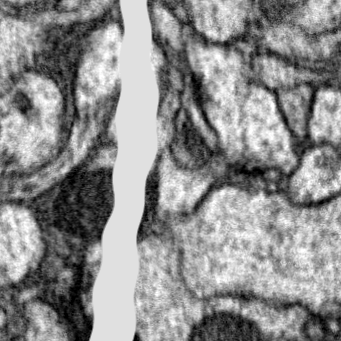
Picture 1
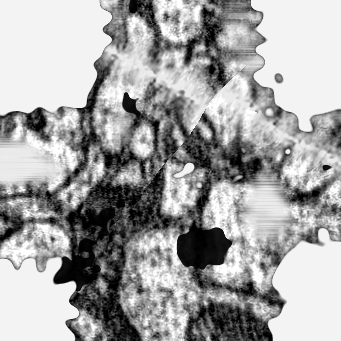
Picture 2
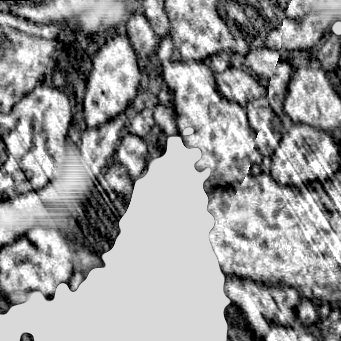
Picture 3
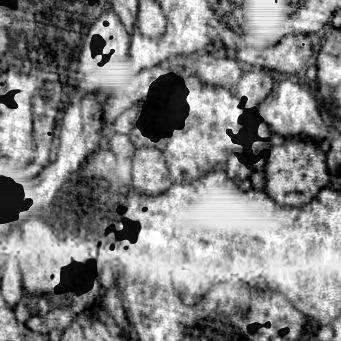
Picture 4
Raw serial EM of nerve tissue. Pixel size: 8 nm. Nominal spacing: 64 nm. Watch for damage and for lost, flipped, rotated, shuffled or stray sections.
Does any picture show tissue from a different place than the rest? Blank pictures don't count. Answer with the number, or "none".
none

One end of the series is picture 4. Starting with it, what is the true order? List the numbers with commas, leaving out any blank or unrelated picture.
4, 3, 1, 2

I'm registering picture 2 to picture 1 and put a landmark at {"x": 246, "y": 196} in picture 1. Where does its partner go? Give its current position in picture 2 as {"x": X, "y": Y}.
{"x": 242, "y": 188}

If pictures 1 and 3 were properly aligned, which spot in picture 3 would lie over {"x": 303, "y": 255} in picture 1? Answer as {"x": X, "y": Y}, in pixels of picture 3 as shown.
{"x": 289, "y": 237}

